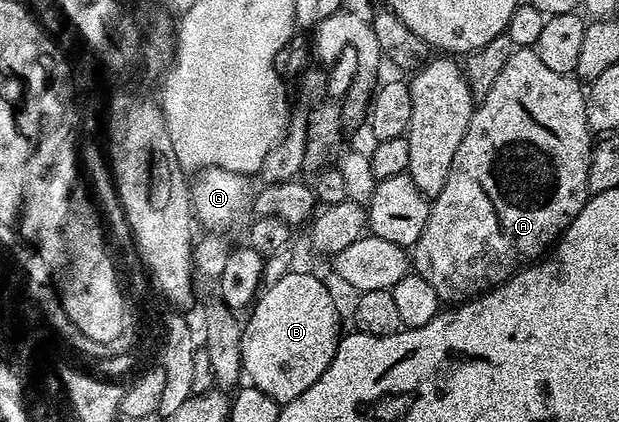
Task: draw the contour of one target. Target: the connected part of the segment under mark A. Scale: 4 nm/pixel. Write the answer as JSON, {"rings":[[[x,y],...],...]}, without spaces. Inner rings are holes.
{"rings":[[[515,48],[512,59],[508,59],[508,63],[504,63],[504,71],[500,71],[500,75],[496,75],[496,83],[492,83],[492,91],[488,91],[488,95],[477,102],[472,119],[468,123],[468,131],[464,131],[464,140],[460,142],[456,156],[452,159],[452,171],[448,171],[448,180],[444,182],[444,191],[440,191],[440,195],[433,198],[428,223],[424,227],[420,239],[412,247],[413,272],[421,275],[435,289],[438,300],[442,303],[465,303],[475,297],[482,296],[483,293],[489,293],[497,285],[503,285],[504,282],[511,280],[515,273],[525,270],[531,263],[537,262],[565,233],[566,228],[576,219],[576,215],[580,215],[580,211],[586,206],[590,193],[588,167],[590,166],[591,152],[592,134],[586,122],[586,94],[583,86],[573,76],[551,71],[533,48]]]}

